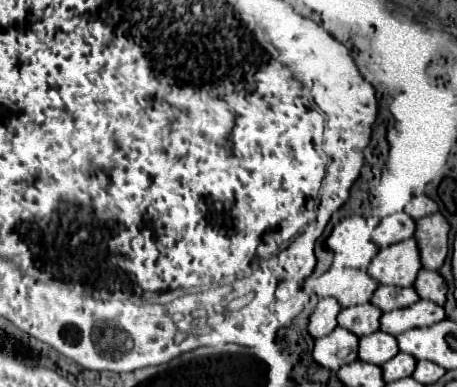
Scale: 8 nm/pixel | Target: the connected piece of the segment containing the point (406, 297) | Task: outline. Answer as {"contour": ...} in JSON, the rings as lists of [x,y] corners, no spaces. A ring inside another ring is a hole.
{"contour":[[[380,285],[372,295],[372,303],[380,307],[384,313],[400,307],[408,307],[416,303],[420,297],[414,287],[394,287],[394,285]]]}

